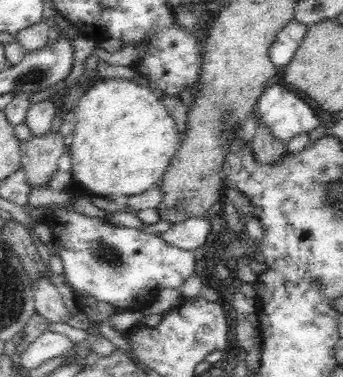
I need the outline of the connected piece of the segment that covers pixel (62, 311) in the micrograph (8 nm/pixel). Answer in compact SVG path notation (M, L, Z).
M40 276L35 281L35 313L44 319L52 322L68 323L69 325L87 330L91 323L86 316L86 312L71 315L70 311L62 302L62 295L58 292L58 287L52 284L50 278Z

